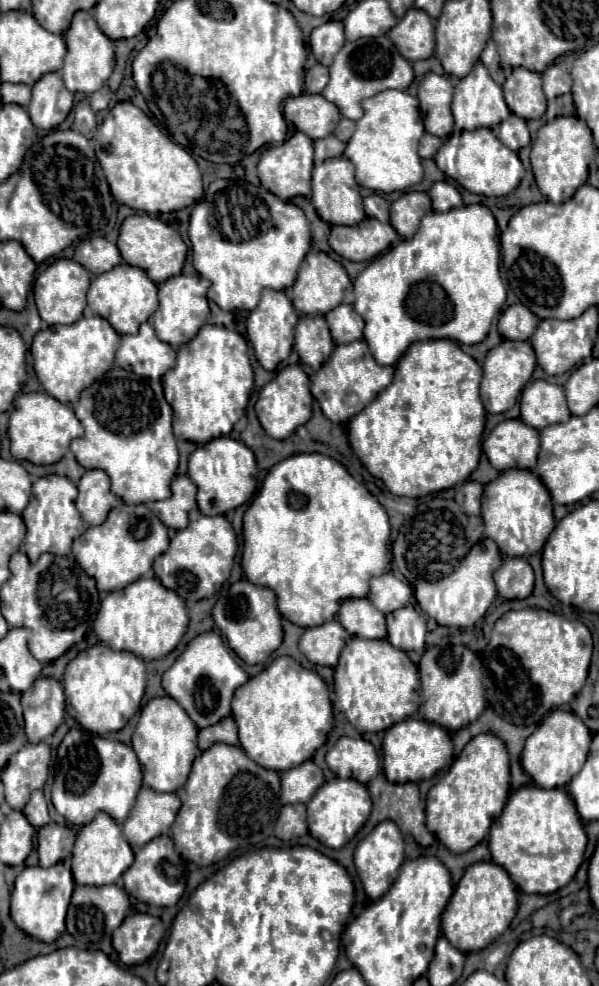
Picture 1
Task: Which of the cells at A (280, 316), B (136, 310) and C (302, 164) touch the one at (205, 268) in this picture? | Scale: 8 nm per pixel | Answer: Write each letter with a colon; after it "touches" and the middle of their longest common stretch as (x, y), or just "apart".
A: touches (261, 292)
B: apart
C: touches (274, 194)

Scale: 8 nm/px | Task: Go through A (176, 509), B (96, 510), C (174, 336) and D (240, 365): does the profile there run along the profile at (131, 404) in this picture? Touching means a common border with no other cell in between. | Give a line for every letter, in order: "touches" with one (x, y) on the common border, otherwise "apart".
A: touches (164, 498)
B: touches (110, 481)
C: apart
D: touches (164, 395)

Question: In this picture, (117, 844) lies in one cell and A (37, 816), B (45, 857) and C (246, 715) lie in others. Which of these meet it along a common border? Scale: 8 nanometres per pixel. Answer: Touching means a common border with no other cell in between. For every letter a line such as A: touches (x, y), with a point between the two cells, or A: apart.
A: apart
B: touches (73, 845)
C: apart

